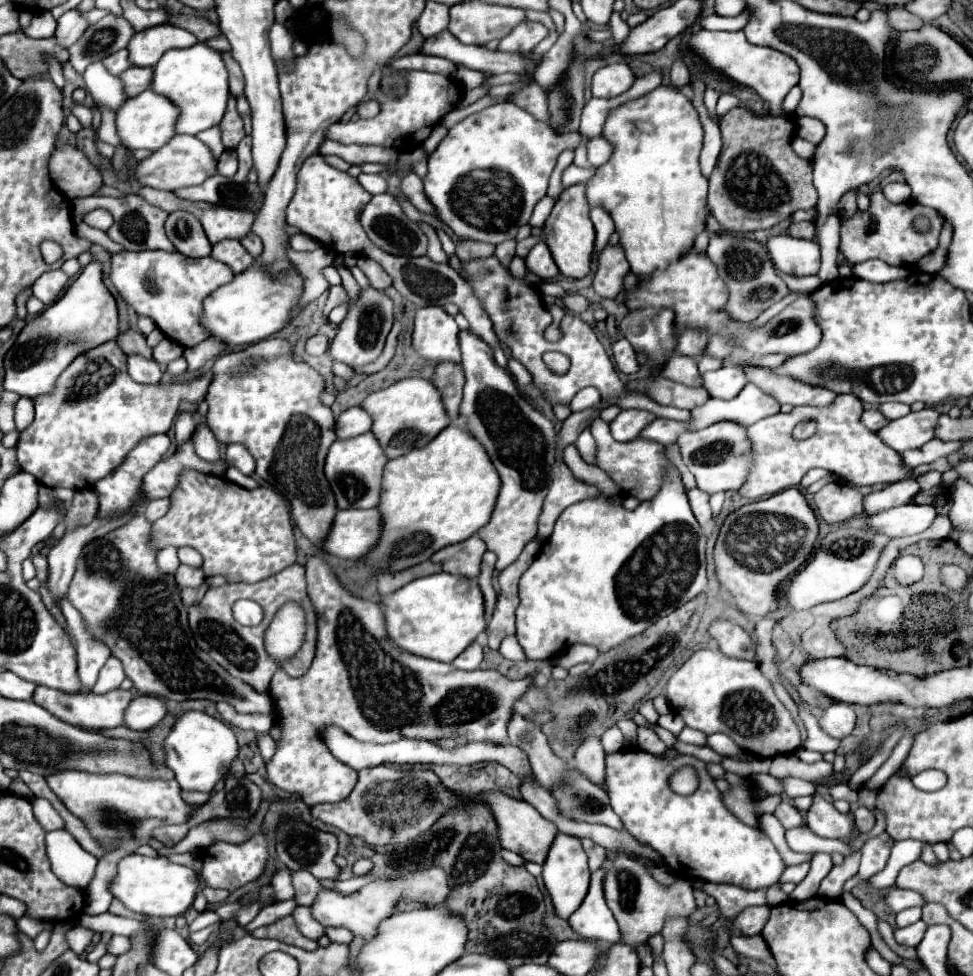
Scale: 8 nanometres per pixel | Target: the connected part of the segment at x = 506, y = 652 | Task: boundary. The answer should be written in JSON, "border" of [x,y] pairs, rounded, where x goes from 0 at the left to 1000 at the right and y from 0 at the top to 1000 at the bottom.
{"border":[[[521,652],[521,654],[517,654],[513,668],[515,668],[515,671],[522,676],[531,678],[542,676],[542,672],[540,672],[540,668],[538,668],[538,664],[533,662],[533,658],[531,658],[529,652]]]}

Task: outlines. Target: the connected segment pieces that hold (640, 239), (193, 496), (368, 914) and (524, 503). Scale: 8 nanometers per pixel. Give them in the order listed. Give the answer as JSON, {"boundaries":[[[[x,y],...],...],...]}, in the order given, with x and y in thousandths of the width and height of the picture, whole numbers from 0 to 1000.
{"boundaries":[[[[677,88],[657,102],[649,102],[646,107],[632,111],[622,125],[620,141],[630,148],[630,160],[624,168],[616,170],[609,184],[605,184],[603,203],[607,211],[618,209],[630,221],[649,277],[655,285],[665,285],[675,275],[696,266],[702,258],[712,254],[716,238],[725,236],[727,182],[718,174],[723,129],[712,107],[696,90]]],[[[188,484],[174,525],[157,535],[157,559],[196,559],[209,570],[213,590],[231,588],[235,596],[266,596],[305,574],[297,514],[279,500],[254,502],[227,488]]],[[[441,887],[441,889],[435,889],[435,891],[429,891],[429,893],[422,893],[414,900],[394,900],[394,902],[385,902],[377,908],[373,908],[371,912],[355,918],[350,914],[344,914],[344,912],[330,912],[326,922],[322,924],[320,932],[322,932],[322,939],[334,947],[334,949],[353,949],[353,951],[359,951],[365,959],[371,959],[371,961],[385,961],[387,959],[387,951],[390,947],[404,939],[404,932],[408,930],[410,924],[431,924],[431,926],[453,926],[457,922],[461,922],[464,918],[464,908],[459,906],[459,898],[457,898],[457,891],[453,887]]],[[[474,340],[472,352],[480,387],[472,424],[478,428],[480,441],[501,459],[515,488],[515,504],[507,529],[490,547],[501,557],[501,564],[511,568],[511,584],[519,584],[533,572],[542,555],[552,549],[552,533],[566,496],[566,480],[575,469],[572,443],[568,432],[533,404],[527,385],[511,375],[505,357],[494,346]]]]}

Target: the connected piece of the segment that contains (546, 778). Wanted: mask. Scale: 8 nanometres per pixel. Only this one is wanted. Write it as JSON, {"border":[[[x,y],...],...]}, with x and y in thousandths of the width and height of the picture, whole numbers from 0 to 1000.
{"border":[[[527,730],[521,746],[523,760],[542,773],[544,785],[550,791],[552,799],[556,799],[556,803],[560,803],[560,807],[564,809],[564,803],[568,803],[568,799],[572,799],[572,795],[581,791],[581,781],[568,773],[556,746],[550,740],[542,738],[538,732]]]}

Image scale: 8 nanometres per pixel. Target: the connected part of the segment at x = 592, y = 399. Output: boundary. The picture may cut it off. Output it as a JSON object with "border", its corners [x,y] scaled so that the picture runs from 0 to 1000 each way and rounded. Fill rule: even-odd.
{"border":[[[599,398],[591,404],[591,408],[587,410],[587,420],[595,422],[601,418],[609,418],[609,414],[614,414],[614,410],[618,410],[618,404],[614,398]]]}

